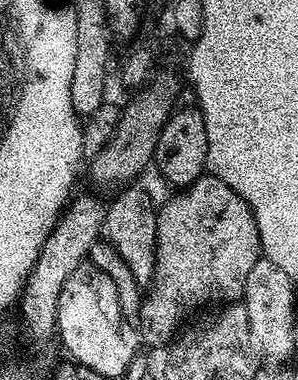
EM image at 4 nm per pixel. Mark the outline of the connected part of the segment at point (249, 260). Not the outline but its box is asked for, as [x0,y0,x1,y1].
[136,176,262,347]

